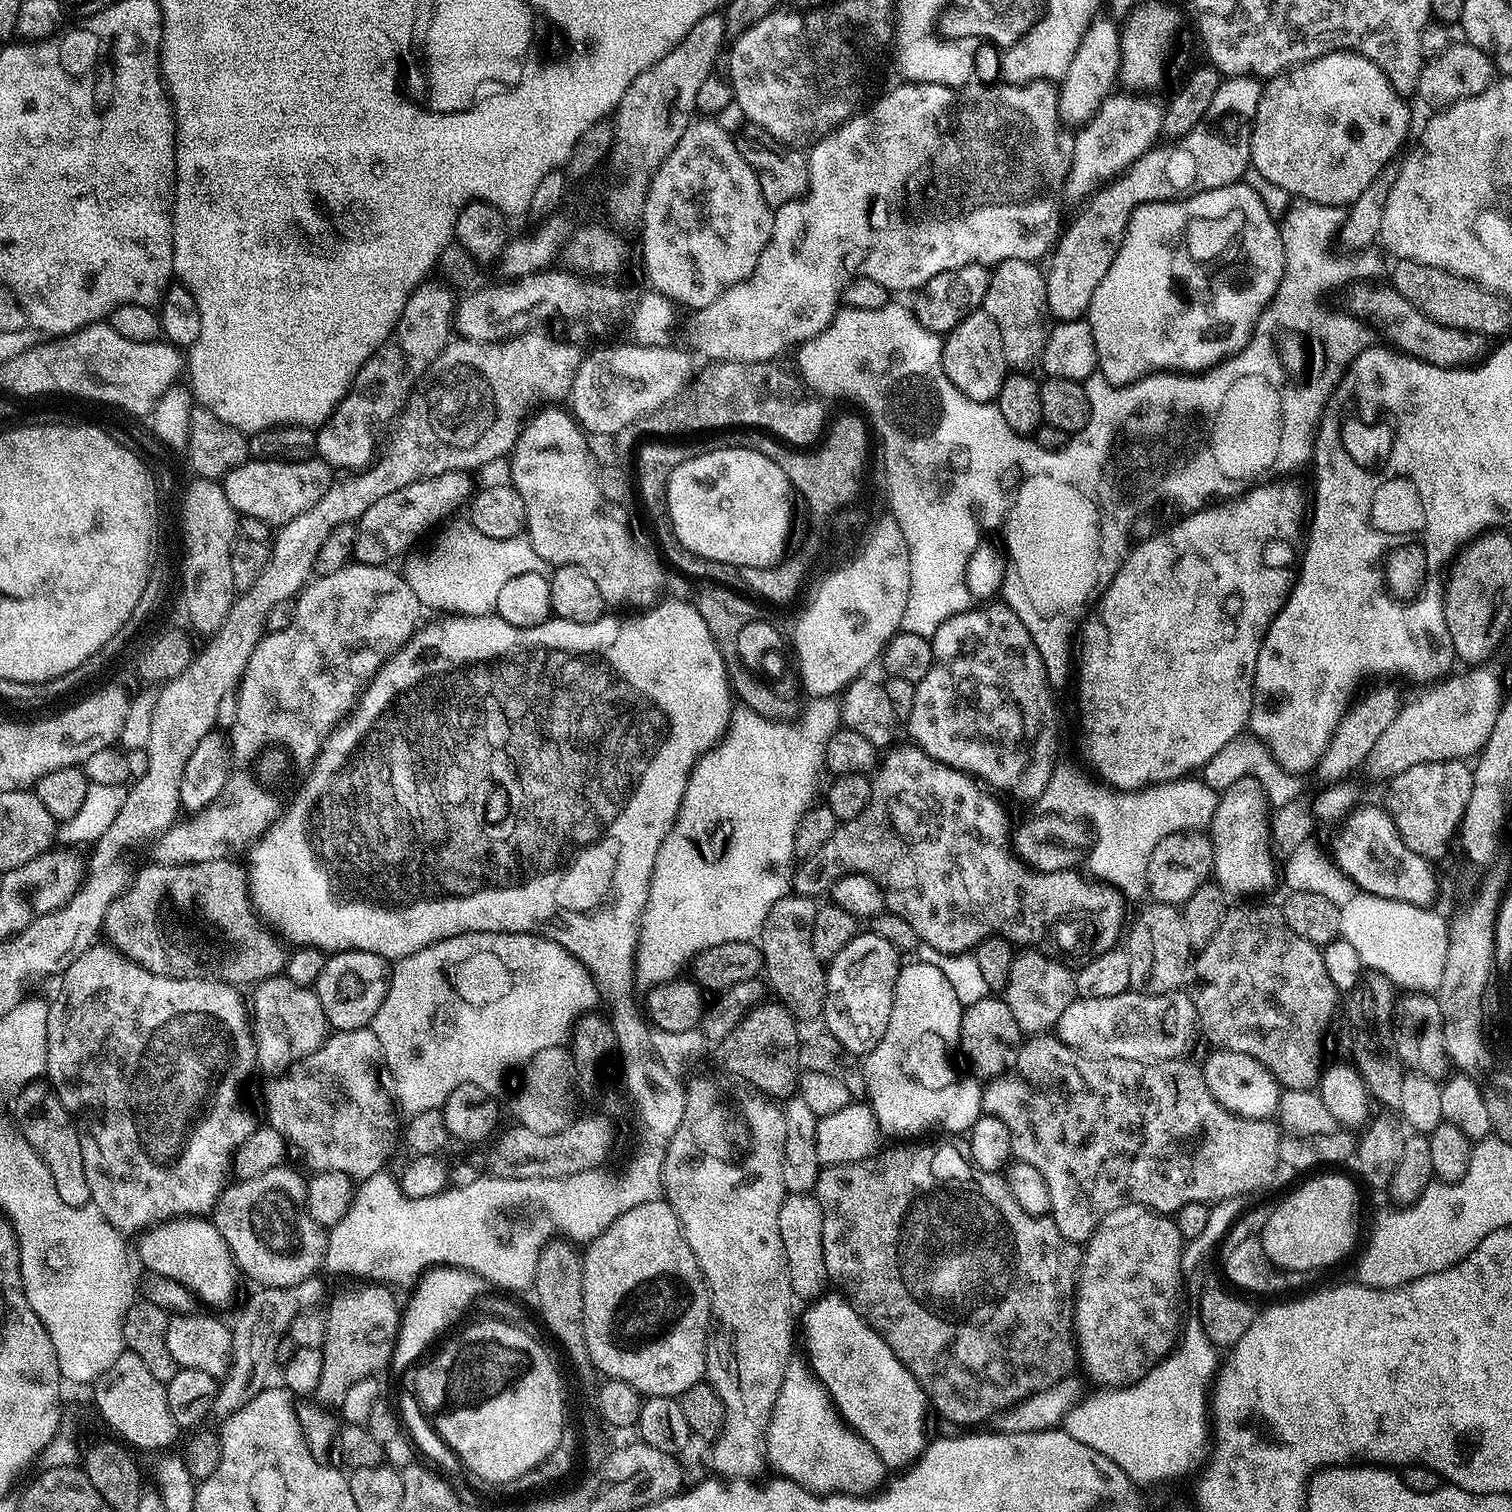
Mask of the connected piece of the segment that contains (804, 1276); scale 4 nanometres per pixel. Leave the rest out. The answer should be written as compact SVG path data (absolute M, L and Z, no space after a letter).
M788 1192L782 1202L782 1210L778 1210L778 1230L782 1234L782 1246L786 1250L786 1266L790 1270L790 1286L793 1297L812 1302L825 1295L824 1284L829 1283L826 1270L826 1258L822 1250L822 1206L818 1206L815 1195L807 1192Z

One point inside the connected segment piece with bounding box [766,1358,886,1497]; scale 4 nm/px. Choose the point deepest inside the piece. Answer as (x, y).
(808, 1441)

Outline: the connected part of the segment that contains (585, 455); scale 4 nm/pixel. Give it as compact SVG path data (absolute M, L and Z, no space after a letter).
M544 406L539 409L525 423L524 429L520 431L520 436L516 439L516 446L510 453L510 461L512 460L512 477L510 483L513 488L518 490L518 494L522 494L522 502L526 506L526 536L531 541L534 550L539 557L544 558L551 566L559 566L561 564L577 564L582 566L582 570L586 570L586 574L590 574L590 578L594 578L594 582L598 586L598 591L602 593L605 605L614 607L616 610L647 610L661 599L660 591L664 588L664 568L661 553L658 551L657 545L651 539L647 540L640 532L632 529L632 524L628 521L628 516L621 505L610 502L602 494L602 490L598 490L598 459L592 453L592 448L588 445L589 437L578 427L575 419L567 411L563 412L560 406Z

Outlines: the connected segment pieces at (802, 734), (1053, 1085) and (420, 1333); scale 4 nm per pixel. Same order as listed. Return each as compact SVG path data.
M816 698L811 701L808 709L801 711L798 716L800 724L782 720L768 720L758 712L752 712L745 706L740 706L731 713L727 722L727 731L719 742L699 757L696 765L688 774L688 785L676 815L672 829L658 846L658 858L654 862L652 877L648 883L648 900L644 903L643 912L639 920L639 936L636 942L636 982L637 985L655 986L669 983L685 971L700 953L710 946L718 946L722 942L738 942L739 940L755 941L760 935L762 926L766 922L766 914L770 914L770 906L778 902L778 898L789 895L793 891L792 877L794 875L794 830L798 830L798 822L802 822L802 814L813 807L816 796L816 783L820 780L820 772L824 768L824 743L833 736L840 724L840 706L832 698Z
M1032 1034L1021 1043L1018 1049L1018 1069L1020 1076L1005 1074L989 1080L983 1085L980 1102L983 1111L994 1118L1002 1118L1006 1122L1006 1130L1012 1135L1012 1154L1016 1160L1034 1166L1046 1178L1046 1186L1052 1191L1051 1217L1058 1226L1060 1236L1083 1245L1092 1237L1094 1230L1106 1213L1121 1207L1129 1200L1133 1204L1147 1206L1153 1212L1175 1214L1182 1206L1190 1202L1208 1204L1224 1200L1228 1197L1243 1197L1243 1192L1256 1192L1264 1188L1276 1176L1276 1168L1280 1163L1280 1130L1271 1119L1251 1120L1245 1116L1235 1116L1227 1112L1213 1098L1206 1086L1206 1078L1199 1063L1191 1064L1188 1058L1178 1060L1131 1060L1130 1058L1097 1058L1086 1056L1083 1052L1066 1046L1055 1034Z
M436 1265L421 1273L411 1291L412 1296L401 1309L399 1330L389 1369L402 1372L410 1367L410 1370L429 1351L428 1346L440 1332L452 1325L475 1298L487 1290L490 1290L490 1285L486 1278L456 1265Z

